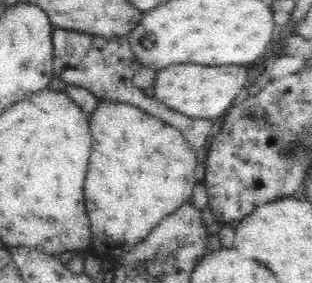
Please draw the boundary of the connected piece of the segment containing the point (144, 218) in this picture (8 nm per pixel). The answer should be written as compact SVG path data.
M99 101L98 106L89 116L89 133L93 136L92 156L90 156L90 170L88 170L88 174L86 174L86 182L84 182L84 200L86 200L84 204L86 204L86 212L88 213L88 220L90 221L90 240L92 239L92 248L94 248L97 258L103 260L102 256L105 256L108 262L114 262L120 254L128 252L128 250L133 246L142 242L163 218L166 218L168 214L172 214L176 208L180 208L184 202L191 198L192 191L195 190L199 182L195 175L198 161L195 150L186 142L182 133L180 133L176 128L161 122L161 120L145 113L142 109L126 103Z

